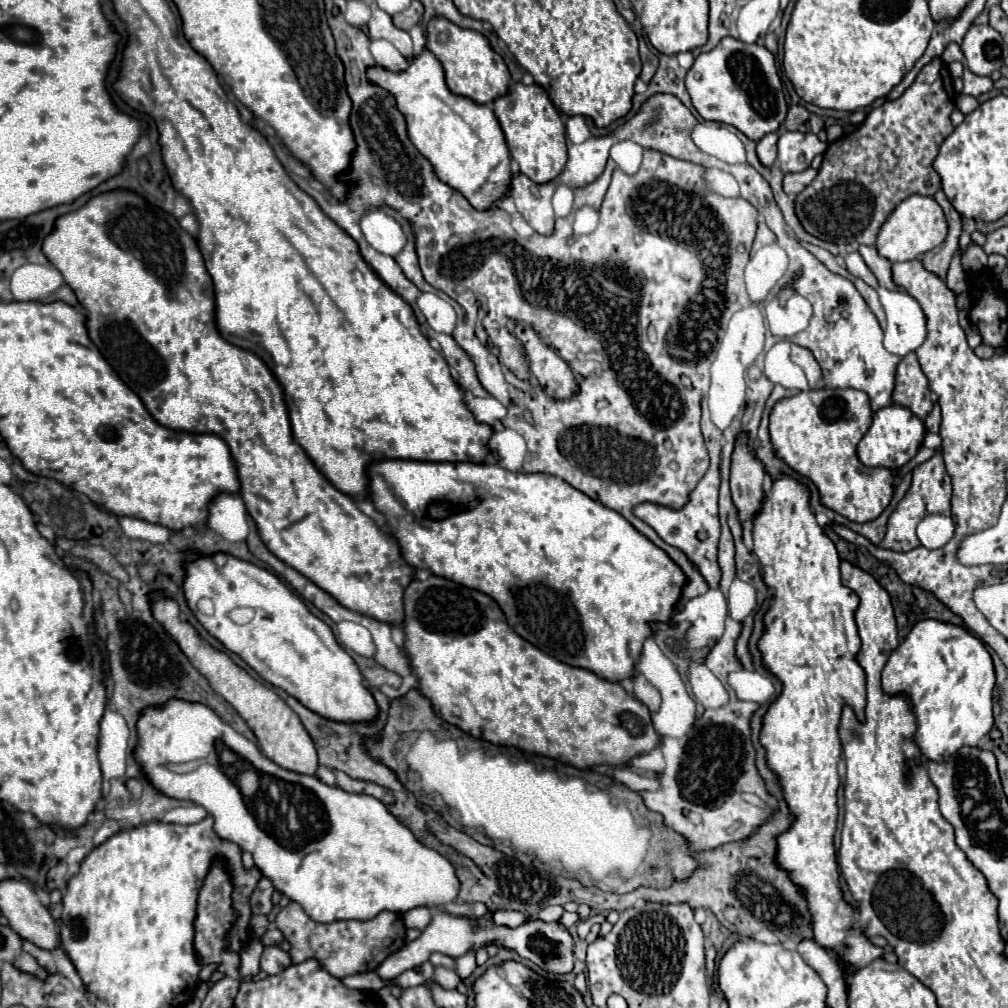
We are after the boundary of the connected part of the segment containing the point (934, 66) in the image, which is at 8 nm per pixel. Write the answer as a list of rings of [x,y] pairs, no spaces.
[[[932,59],[922,67],[916,81],[894,101],[888,101],[864,119],[856,129],[846,133],[846,137],[836,139],[826,147],[826,155],[816,179],[796,195],[796,215],[810,235],[830,241],[836,245],[860,243],[874,245],[880,225],[886,221],[890,211],[910,195],[934,197],[940,189],[940,177],[932,169],[932,161],[938,155],[942,141],[954,131],[950,123],[950,113],[954,111],[954,87],[952,75],[942,59]]]

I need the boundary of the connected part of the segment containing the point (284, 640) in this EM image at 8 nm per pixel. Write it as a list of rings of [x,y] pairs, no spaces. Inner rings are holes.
[[[230,553],[196,557],[184,563],[184,571],[182,589],[194,617],[226,649],[242,657],[264,681],[284,689],[310,711],[332,721],[350,723],[376,717],[374,697],[362,685],[362,673],[354,659],[338,645],[332,629],[314,617],[302,599],[272,571]],[[202,597],[208,597],[214,603],[210,615],[198,611],[198,601]],[[236,607],[252,607],[256,611],[254,619],[248,625],[234,623],[228,613]]]

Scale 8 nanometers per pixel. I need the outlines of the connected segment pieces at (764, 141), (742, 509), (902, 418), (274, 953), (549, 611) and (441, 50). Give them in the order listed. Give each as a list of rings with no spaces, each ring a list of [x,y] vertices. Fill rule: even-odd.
[[[770,133],[770,135],[766,135],[766,137],[762,137],[758,141],[756,153],[758,153],[758,159],[760,159],[760,163],[764,167],[774,165],[774,161],[776,161],[776,155],[778,155],[776,153],[776,141],[778,141],[778,135],[776,133]]]
[[[740,435],[736,441],[736,449],[732,455],[732,473],[730,473],[730,489],[732,499],[738,509],[740,523],[754,519],[764,501],[764,467],[748,451],[746,437]]]
[[[900,405],[884,407],[874,413],[874,421],[872,421],[870,429],[866,431],[866,435],[858,443],[858,459],[866,467],[898,469],[916,455],[916,451],[922,445],[924,433],[926,433],[924,423],[916,415],[912,415],[912,411],[908,411],[906,407],[900,407]]]
[[[264,947],[262,959],[260,959],[262,971],[266,971],[268,975],[276,975],[276,973],[284,971],[290,965],[292,965],[290,955],[284,953],[280,947]]]
[[[384,459],[374,461],[366,469],[368,475],[368,493],[374,503],[374,507],[386,517],[394,539],[400,545],[402,557],[410,567],[416,569],[428,569],[438,577],[446,577],[454,583],[460,583],[464,587],[482,591],[490,595],[498,607],[506,615],[506,623],[526,641],[542,649],[544,653],[560,659],[562,663],[568,663],[572,667],[582,667],[588,671],[594,671],[598,677],[608,681],[622,681],[632,675],[634,665],[638,663],[638,657],[642,653],[642,643],[652,635],[648,623],[650,621],[670,621],[674,605],[680,597],[680,589],[686,581],[682,569],[652,541],[648,541],[642,533],[638,533],[620,513],[614,509],[604,507],[600,501],[590,499],[582,491],[570,487],[566,481],[548,475],[548,473],[524,473],[524,471],[508,471],[500,465],[488,465],[488,463],[430,463],[430,461],[408,461],[408,459]],[[434,503],[448,503],[454,505],[454,513],[444,519],[432,519],[428,515],[428,507]]]
[[[434,17],[428,23],[426,47],[440,59],[446,73],[446,85],[454,95],[464,95],[474,103],[492,103],[492,99],[496,99],[496,95],[504,95],[504,91],[508,91],[508,83],[512,83],[502,57],[492,51],[484,35],[460,29],[444,17]],[[444,31],[448,31],[448,41],[440,41],[440,33]]]

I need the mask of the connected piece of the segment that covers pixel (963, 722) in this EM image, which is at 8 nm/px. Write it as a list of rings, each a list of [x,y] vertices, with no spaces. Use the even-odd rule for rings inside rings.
[[[926,619],[916,623],[908,637],[890,655],[882,671],[882,689],[886,695],[906,695],[910,711],[916,717],[912,741],[918,745],[918,763],[944,763],[960,747],[976,747],[992,729],[992,657],[984,643],[970,631]]]

